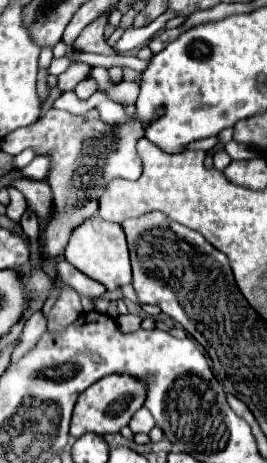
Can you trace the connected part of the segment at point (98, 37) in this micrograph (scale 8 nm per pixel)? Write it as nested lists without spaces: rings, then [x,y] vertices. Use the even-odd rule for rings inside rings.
[[[97,16],[89,26],[85,26],[85,30],[81,32],[81,36],[75,40],[75,48],[83,50],[83,52],[95,52],[95,54],[109,54],[109,46],[103,38],[103,28],[107,26],[107,18],[105,16]]]

